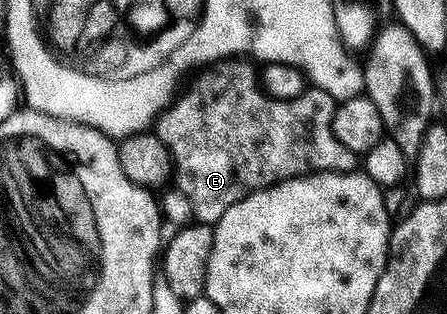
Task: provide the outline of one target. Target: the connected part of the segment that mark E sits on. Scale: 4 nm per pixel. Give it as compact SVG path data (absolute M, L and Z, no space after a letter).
M245 57L208 64L200 72L202 75L185 92L182 90L155 120L155 133L173 158L171 183L189 202L189 211L196 222L216 225L235 201L243 201L243 197L282 183L284 179L297 179L319 171L358 170L359 156L335 137L333 115L338 100L316 89L306 89L294 99L276 99L266 92L258 68L256 71L252 65Z

